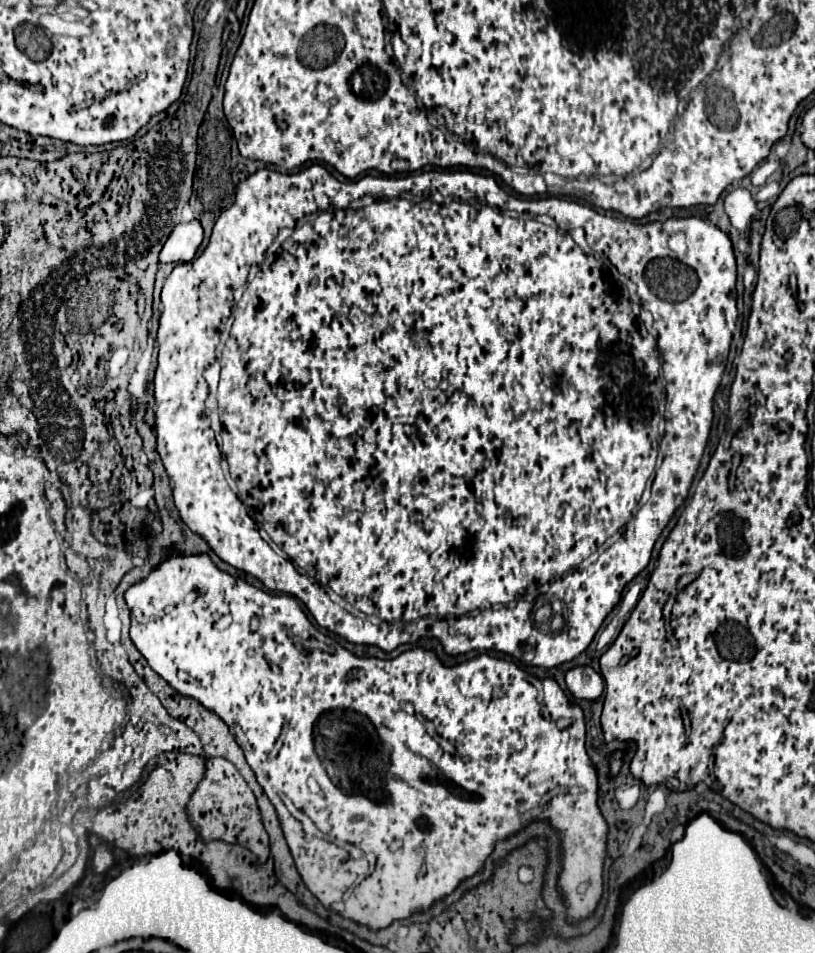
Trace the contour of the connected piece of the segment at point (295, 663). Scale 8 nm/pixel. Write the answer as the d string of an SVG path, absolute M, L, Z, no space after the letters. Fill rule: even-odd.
M170 553L170 557L166 561L162 561L158 565L158 569L154 569L144 581L132 585L126 591L126 603L130 607L130 615L132 615L132 629L130 629L130 639L132 643L138 647L138 651L148 659L150 667L162 677L166 679L180 695L186 697L194 697L198 699L206 709L214 711L216 715L220 715L224 719L224 723L230 727L230 731L234 733L238 745L242 747L248 765L254 769L258 783L262 785L262 789L266 791L266 795L270 797L270 801L274 803L288 847L294 855L294 863L298 867L298 873L302 875L306 887L320 899L320 903L324 907L330 907L336 901L342 901L344 893L350 893L348 899L344 901L344 915L370 925L372 929L380 929L390 925L394 919L406 919L410 917L414 911L422 911L432 907L432 903L436 899L442 899L444 895L452 893L454 887L466 879L472 877L474 873L478 873L484 865L484 859L492 853L494 843L500 839L506 839L508 835L520 831L522 827L526 827L532 819L548 819L562 835L562 873L560 873L560 891L562 897L568 903L568 915L570 921L578 921L582 917L588 917L594 909L596 903L602 897L602 865L604 865L604 857L606 857L606 833L608 833L608 825L598 809L598 779L596 779L596 771L586 755L584 749L584 715L582 709L578 705L572 705L566 697L566 693L560 689L560 685L554 679L546 679L540 681L534 675L522 671L520 667L516 667L512 661L504 661L498 657L490 657L490 655L478 655L470 661L464 661L456 667L444 667L438 657L432 651L424 651L424 649L412 649L406 651L402 655L398 655L392 661L382 661L382 659L374 659L374 657L356 657L350 651L346 651L342 645L334 647L334 653L326 653L322 649L310 649L306 651L304 647L298 647L302 643L298 641L322 641L322 643L330 643L324 641L324 637L318 633L318 629L308 621L306 613L302 611L302 607L298 605L298 601L290 595L268 595L252 585L248 585L242 579L230 577L228 573L216 569L216 565L210 561L208 555L188 555L188 557L180 557L176 553ZM252 619L258 619L258 627L252 625ZM344 711L356 711L360 715L364 715L364 719L368 719L372 723L372 727L376 727L376 735L380 739L380 743L390 747L388 759L390 759L390 767L388 767L388 775L384 775L384 799L368 799L368 795L344 795L326 775L318 755L316 755L316 747L314 747L314 727L320 719L328 719L328 715L344 715ZM544 797L550 797L546 803L542 803ZM284 799L292 801L296 809L300 809L304 815L308 815L314 825L318 827L320 833L344 841L344 843L352 843L358 849L364 851L366 859L350 859L344 855L344 849L338 847L336 843L324 839L324 837L312 837L306 839L304 837L304 829L302 823L298 819L294 819L288 811L288 807L284 805Z

